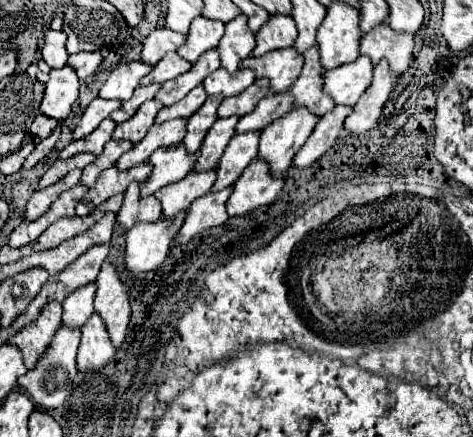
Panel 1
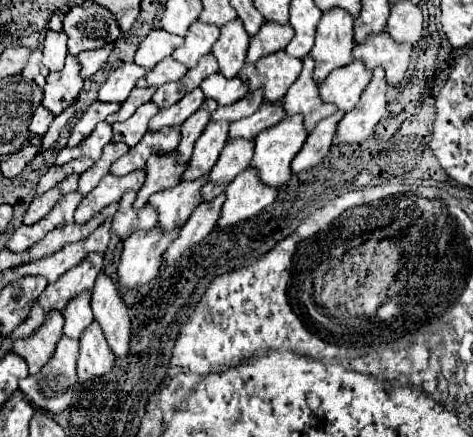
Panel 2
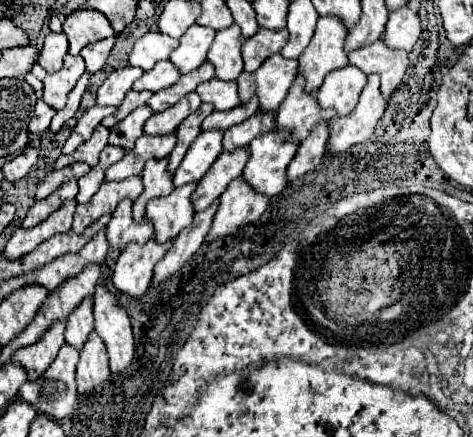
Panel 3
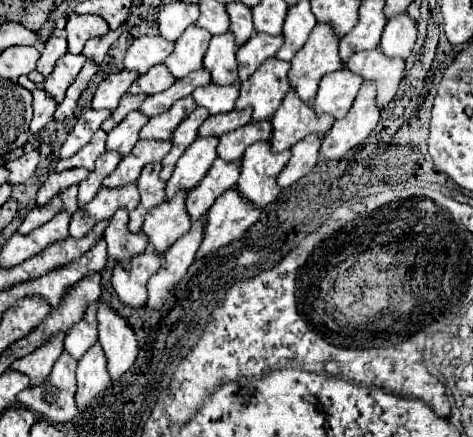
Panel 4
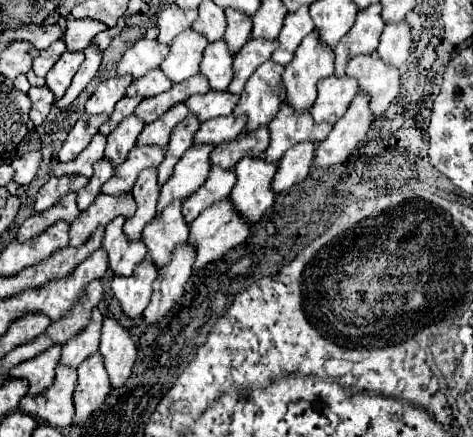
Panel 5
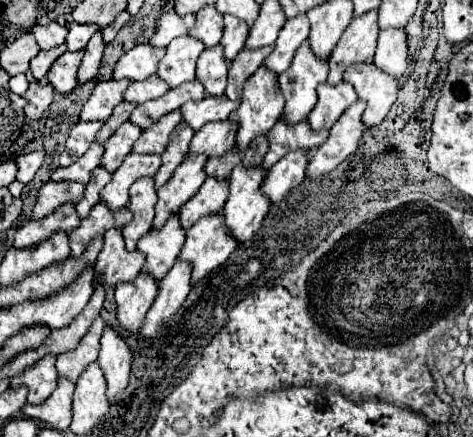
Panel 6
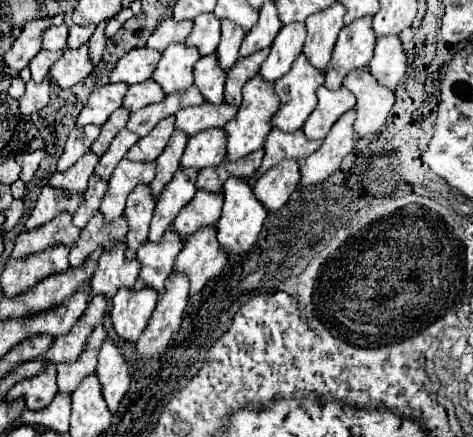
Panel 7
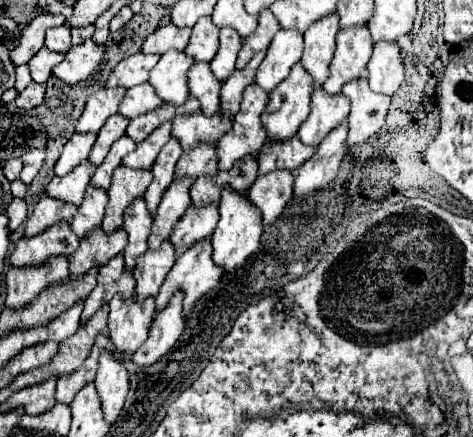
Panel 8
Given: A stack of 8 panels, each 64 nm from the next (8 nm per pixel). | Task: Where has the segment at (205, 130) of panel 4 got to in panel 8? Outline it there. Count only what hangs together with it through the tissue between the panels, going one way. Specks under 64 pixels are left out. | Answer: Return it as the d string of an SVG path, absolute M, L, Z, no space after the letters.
M204 146L204 150L188 150L176 164L176 178L200 178L216 176L216 152L214 146Z

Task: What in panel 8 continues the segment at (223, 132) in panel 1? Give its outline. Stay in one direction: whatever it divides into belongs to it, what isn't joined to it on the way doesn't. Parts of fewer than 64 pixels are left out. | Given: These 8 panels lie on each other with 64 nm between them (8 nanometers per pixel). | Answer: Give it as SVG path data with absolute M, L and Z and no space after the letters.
M184 178L184 182L174 180L172 186L168 186L168 190L164 192L164 198L158 206L158 212L156 212L156 218L152 224L152 234L148 238L150 250L158 250L162 246L162 242L168 240L174 226L178 224L178 220L188 210L190 186L192 186L192 182L188 182L188 178Z

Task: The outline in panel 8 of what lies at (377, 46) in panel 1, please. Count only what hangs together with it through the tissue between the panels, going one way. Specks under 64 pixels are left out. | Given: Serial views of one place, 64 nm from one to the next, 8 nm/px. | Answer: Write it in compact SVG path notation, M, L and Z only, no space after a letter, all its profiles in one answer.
M364 78L348 82L342 88L342 94L350 100L346 148L352 148L360 142L366 142L384 126L390 98L372 92Z

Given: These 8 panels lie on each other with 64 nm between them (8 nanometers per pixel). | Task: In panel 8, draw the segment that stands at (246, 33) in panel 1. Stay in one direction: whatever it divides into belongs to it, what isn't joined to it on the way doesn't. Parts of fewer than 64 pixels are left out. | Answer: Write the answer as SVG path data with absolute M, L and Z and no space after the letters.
M194 64L188 70L188 94L192 98L198 98L200 110L204 116L214 116L220 106L220 82L212 78L212 72L208 70L208 64Z

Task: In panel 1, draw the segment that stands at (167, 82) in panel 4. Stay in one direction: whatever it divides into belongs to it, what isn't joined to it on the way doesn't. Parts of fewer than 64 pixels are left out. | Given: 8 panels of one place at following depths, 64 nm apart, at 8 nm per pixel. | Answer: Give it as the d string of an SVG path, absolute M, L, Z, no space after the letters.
M176 52L166 54L166 56L152 68L152 71L140 80L140 85L145 86L154 82L164 84L166 80L178 78L178 76L184 74L188 68L190 68L190 64L184 62L184 58L180 58Z

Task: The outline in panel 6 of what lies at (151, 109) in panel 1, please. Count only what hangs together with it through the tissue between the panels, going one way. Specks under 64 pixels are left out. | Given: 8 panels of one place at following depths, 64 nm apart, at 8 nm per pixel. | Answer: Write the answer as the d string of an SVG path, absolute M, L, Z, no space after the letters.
M130 122L122 124L122 126L112 134L112 138L108 140L100 166L106 168L108 172L114 172L114 170L122 164L122 160L130 154L132 146L134 146L134 142L140 138L140 134L142 134L142 130L136 128L136 126L132 126Z

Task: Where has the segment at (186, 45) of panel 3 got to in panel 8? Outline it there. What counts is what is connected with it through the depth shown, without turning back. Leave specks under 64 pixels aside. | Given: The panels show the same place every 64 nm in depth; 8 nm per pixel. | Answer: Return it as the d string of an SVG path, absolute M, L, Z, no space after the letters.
M168 52L162 54L158 64L150 70L150 84L158 98L164 104L182 106L188 100L188 86L186 86L186 72L192 66L192 58L184 52Z

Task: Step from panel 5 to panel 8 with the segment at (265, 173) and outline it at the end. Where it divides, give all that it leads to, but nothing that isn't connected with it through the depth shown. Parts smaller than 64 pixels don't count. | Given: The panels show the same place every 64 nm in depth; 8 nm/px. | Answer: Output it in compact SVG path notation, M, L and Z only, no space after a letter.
M228 188L224 190L218 208L220 208L220 220L212 234L212 260L224 272L232 272L232 270L244 266L248 262L248 258L258 252L260 234L262 234L260 212L254 206L250 206L248 198L240 198L240 194L232 194L232 190L228 190Z

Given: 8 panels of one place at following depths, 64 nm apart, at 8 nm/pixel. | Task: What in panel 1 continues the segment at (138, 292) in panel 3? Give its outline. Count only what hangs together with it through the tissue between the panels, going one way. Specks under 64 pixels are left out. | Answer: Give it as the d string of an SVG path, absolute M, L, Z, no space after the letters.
M178 214L172 222L164 222L164 218L152 224L140 222L126 232L126 268L132 278L148 274L164 262L184 216Z

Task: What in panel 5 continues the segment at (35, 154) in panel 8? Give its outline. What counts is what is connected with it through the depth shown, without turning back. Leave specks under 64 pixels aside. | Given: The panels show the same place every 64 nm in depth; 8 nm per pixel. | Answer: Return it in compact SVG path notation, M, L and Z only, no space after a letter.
M28 152L20 158L16 158L12 162L12 168L16 170L14 174L14 182L18 182L20 186L24 184L30 184L40 168L40 162L42 162L42 152Z

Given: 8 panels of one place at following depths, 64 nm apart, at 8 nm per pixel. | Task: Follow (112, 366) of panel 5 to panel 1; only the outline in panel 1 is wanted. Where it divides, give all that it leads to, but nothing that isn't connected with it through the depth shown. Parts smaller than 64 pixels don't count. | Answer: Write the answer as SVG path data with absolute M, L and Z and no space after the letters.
M108 260L102 264L100 274L96 278L94 310L104 320L112 346L120 348L128 332L130 304L128 304L128 290L120 282L114 266Z

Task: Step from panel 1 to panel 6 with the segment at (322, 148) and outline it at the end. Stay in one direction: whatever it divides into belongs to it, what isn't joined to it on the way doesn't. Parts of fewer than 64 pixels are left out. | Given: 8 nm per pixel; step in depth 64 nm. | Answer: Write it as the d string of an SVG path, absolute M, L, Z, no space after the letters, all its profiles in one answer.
M292 152L286 154L276 166L272 166L262 180L262 192L270 198L272 204L280 204L292 188L296 188L304 180L304 170L306 170L306 154Z

